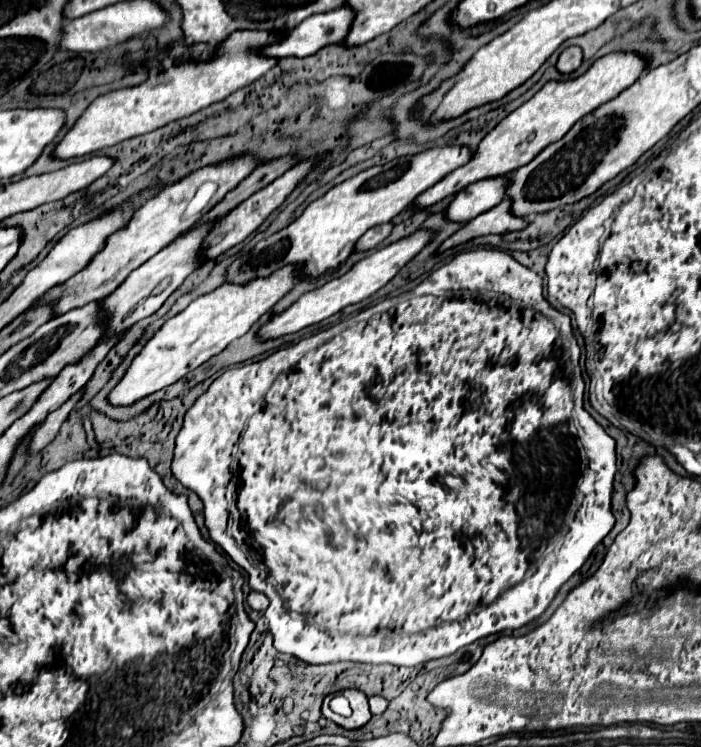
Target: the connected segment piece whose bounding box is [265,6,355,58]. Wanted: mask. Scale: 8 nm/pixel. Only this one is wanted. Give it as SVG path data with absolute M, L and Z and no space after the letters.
M341 6L333 12L309 16L309 20L303 20L281 42L265 48L265 54L277 56L277 58L311 56L319 48L343 42L349 34L353 20L355 20L355 14L353 14L353 8L349 6Z

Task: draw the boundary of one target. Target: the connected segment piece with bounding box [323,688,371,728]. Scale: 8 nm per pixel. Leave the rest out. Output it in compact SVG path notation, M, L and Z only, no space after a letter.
M347 688L347 690L343 690L343 694L349 698L353 714L349 718L337 716L335 712L331 712L331 708L327 706L327 702L323 702L323 716L329 718L329 720L333 720L335 724L339 724L343 728L361 728L361 726L365 726L369 722L369 718L371 718L367 696L361 690L357 690L357 688Z

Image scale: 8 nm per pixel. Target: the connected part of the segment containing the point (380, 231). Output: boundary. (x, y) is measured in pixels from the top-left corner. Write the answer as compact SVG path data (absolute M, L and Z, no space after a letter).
M387 222L387 224L379 224L375 228L369 228L369 232L365 232L365 236L361 236L361 240L357 240L357 248L355 250L371 250L375 248L379 242L383 242L391 230L393 230L393 222Z

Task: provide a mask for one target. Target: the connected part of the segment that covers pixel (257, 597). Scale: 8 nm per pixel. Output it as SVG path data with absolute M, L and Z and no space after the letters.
M251 590L249 596L247 596L247 604L249 604L253 610L265 610L267 604L269 604L269 600L267 600L267 596L265 596L263 592Z

